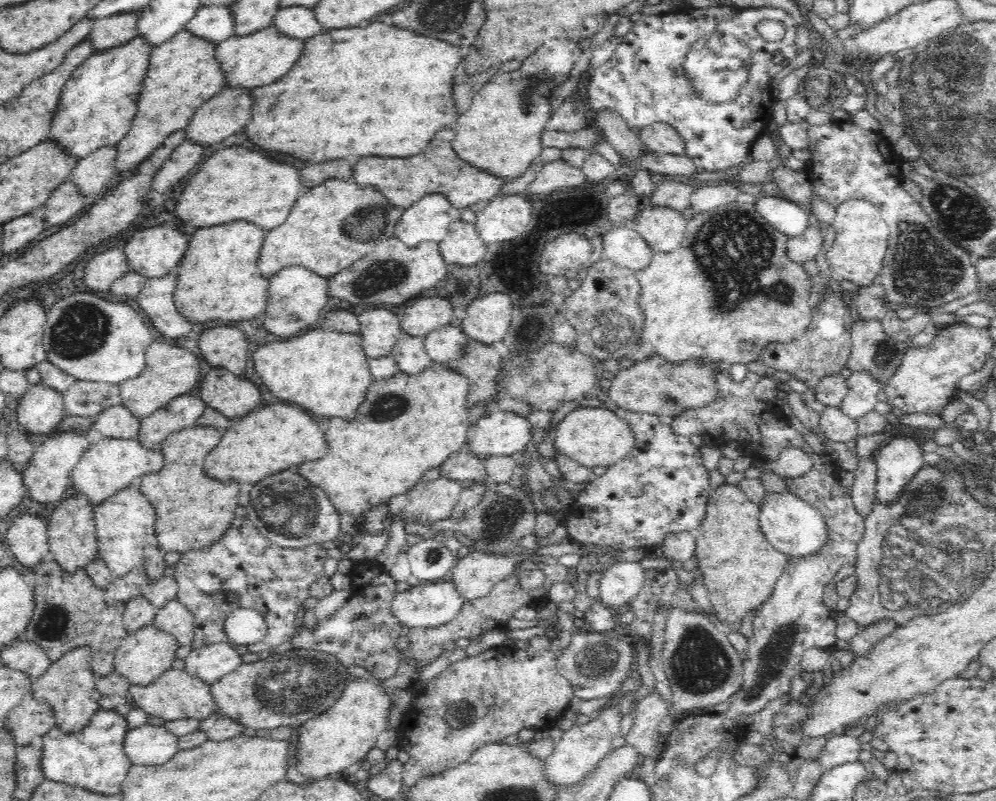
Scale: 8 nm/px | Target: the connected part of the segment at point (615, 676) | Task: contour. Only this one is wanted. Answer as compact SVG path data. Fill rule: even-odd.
M623 632L613 634L574 633L568 648L563 650L558 660L557 670L560 677L566 679L572 687L573 696L582 700L596 700L609 697L621 689L622 684L636 670L634 667L635 646Z

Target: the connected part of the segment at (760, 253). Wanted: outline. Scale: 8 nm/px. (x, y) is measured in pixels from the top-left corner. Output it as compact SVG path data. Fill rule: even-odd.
M735 201L727 206L716 208L716 210L711 212L694 215L690 220L687 220L685 236L682 240L682 246L678 250L670 253L654 254L650 264L646 268L637 271L637 279L641 284L638 309L642 311L642 317L644 317L642 330L639 334L639 342L650 344L653 348L652 352L662 357L671 365L681 365L684 362L690 361L712 362L716 364L748 364L753 360L760 359L762 350L768 345L773 345L774 342L776 344L780 344L780 342L788 344L788 342L798 341L802 334L806 334L806 330L809 330L810 323L812 323L814 317L814 310L809 306L812 277L804 270L802 264L796 264L788 258L788 255L786 255L787 240L788 237L786 235L776 231L774 227L770 227L770 224L754 211L754 204ZM752 272L756 274L760 288L750 288L750 274Z

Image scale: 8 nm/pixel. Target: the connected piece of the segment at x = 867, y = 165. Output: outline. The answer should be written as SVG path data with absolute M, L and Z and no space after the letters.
M848 121L812 125L807 130L811 154L811 164L807 164L806 174L813 184L814 195L828 202L834 209L851 199L863 199L874 204L882 213L889 227L887 254L878 283L884 288L884 298L888 307L913 307L919 311L936 310L950 302L962 300L978 288L975 261L966 251L955 246L942 234L928 217L922 213L920 202L905 192L902 185L904 158L896 155L898 149L886 142L880 132L866 130Z

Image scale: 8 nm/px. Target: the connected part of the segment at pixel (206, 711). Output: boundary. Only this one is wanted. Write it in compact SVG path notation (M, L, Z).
M169 669L154 685L148 687L132 686L130 696L136 706L144 710L153 719L160 721L174 721L178 719L196 719L206 721L211 715L220 713L219 704L214 699L211 686L205 684L198 677L190 676L186 670Z

